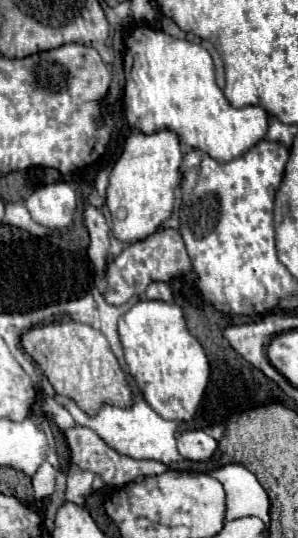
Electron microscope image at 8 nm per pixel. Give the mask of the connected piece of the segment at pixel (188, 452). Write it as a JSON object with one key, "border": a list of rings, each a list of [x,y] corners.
{"border":[[[200,429],[182,432],[177,438],[177,448],[180,455],[190,461],[210,459],[212,453],[216,451],[216,447],[218,447],[218,443]]]}

